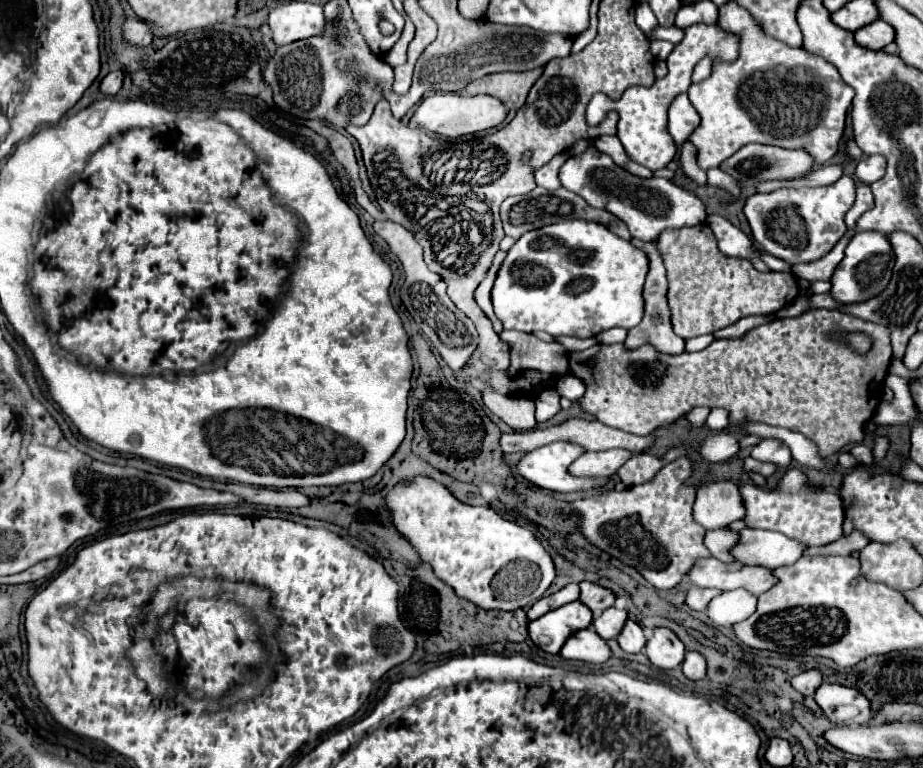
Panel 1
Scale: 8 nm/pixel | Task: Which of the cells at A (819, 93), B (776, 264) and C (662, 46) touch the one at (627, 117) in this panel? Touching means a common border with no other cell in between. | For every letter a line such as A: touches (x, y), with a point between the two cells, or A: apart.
A: touches (738, 44)
B: apart
C: touches (670, 53)

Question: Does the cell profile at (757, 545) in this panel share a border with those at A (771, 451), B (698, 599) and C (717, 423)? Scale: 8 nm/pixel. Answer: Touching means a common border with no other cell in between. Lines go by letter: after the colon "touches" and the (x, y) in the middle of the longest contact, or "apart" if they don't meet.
A: apart
B: apart
C: apart

